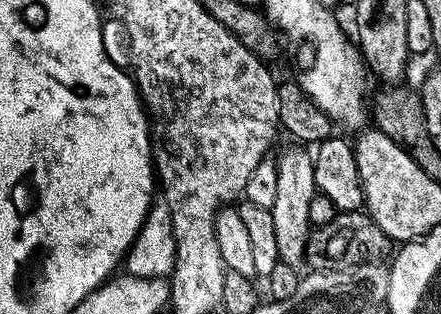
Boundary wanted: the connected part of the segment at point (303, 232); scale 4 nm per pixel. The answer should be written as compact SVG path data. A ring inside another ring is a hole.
M291 146L277 156L276 182L277 196L273 202L273 230L277 230L277 250L280 261L299 266L307 254L307 240L313 225L309 218L309 202L317 195L314 182L314 159L312 153L303 146Z

